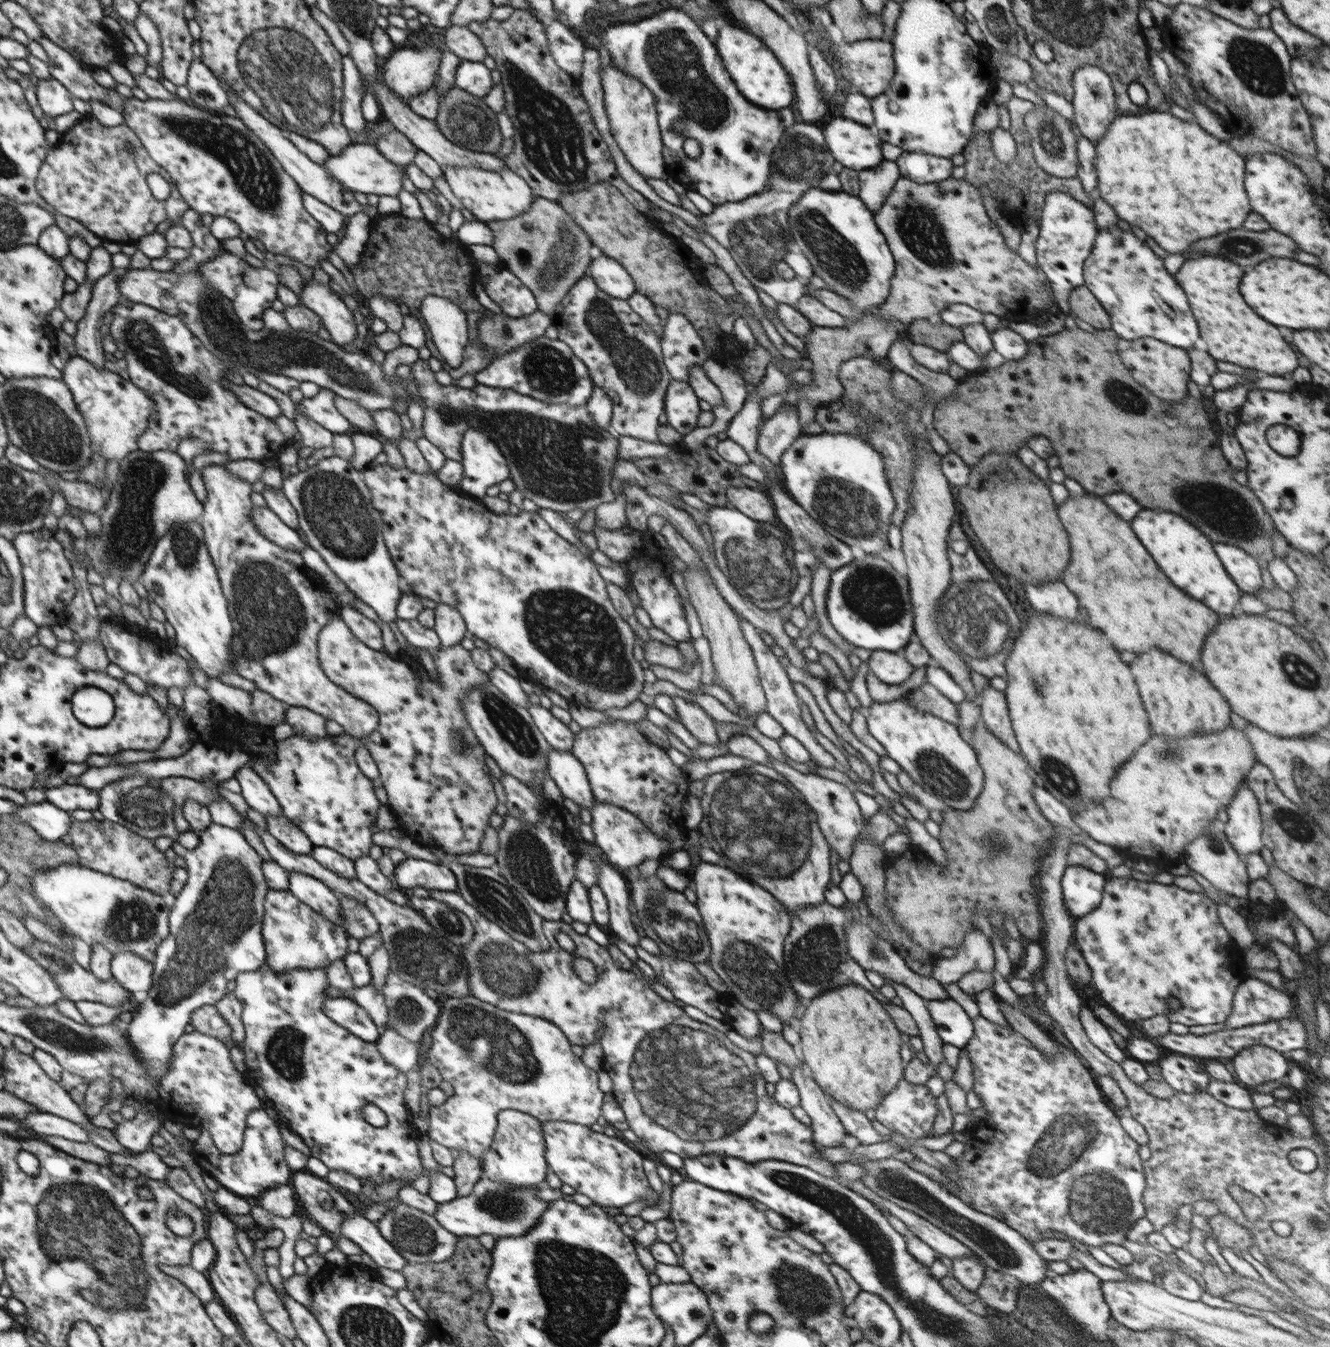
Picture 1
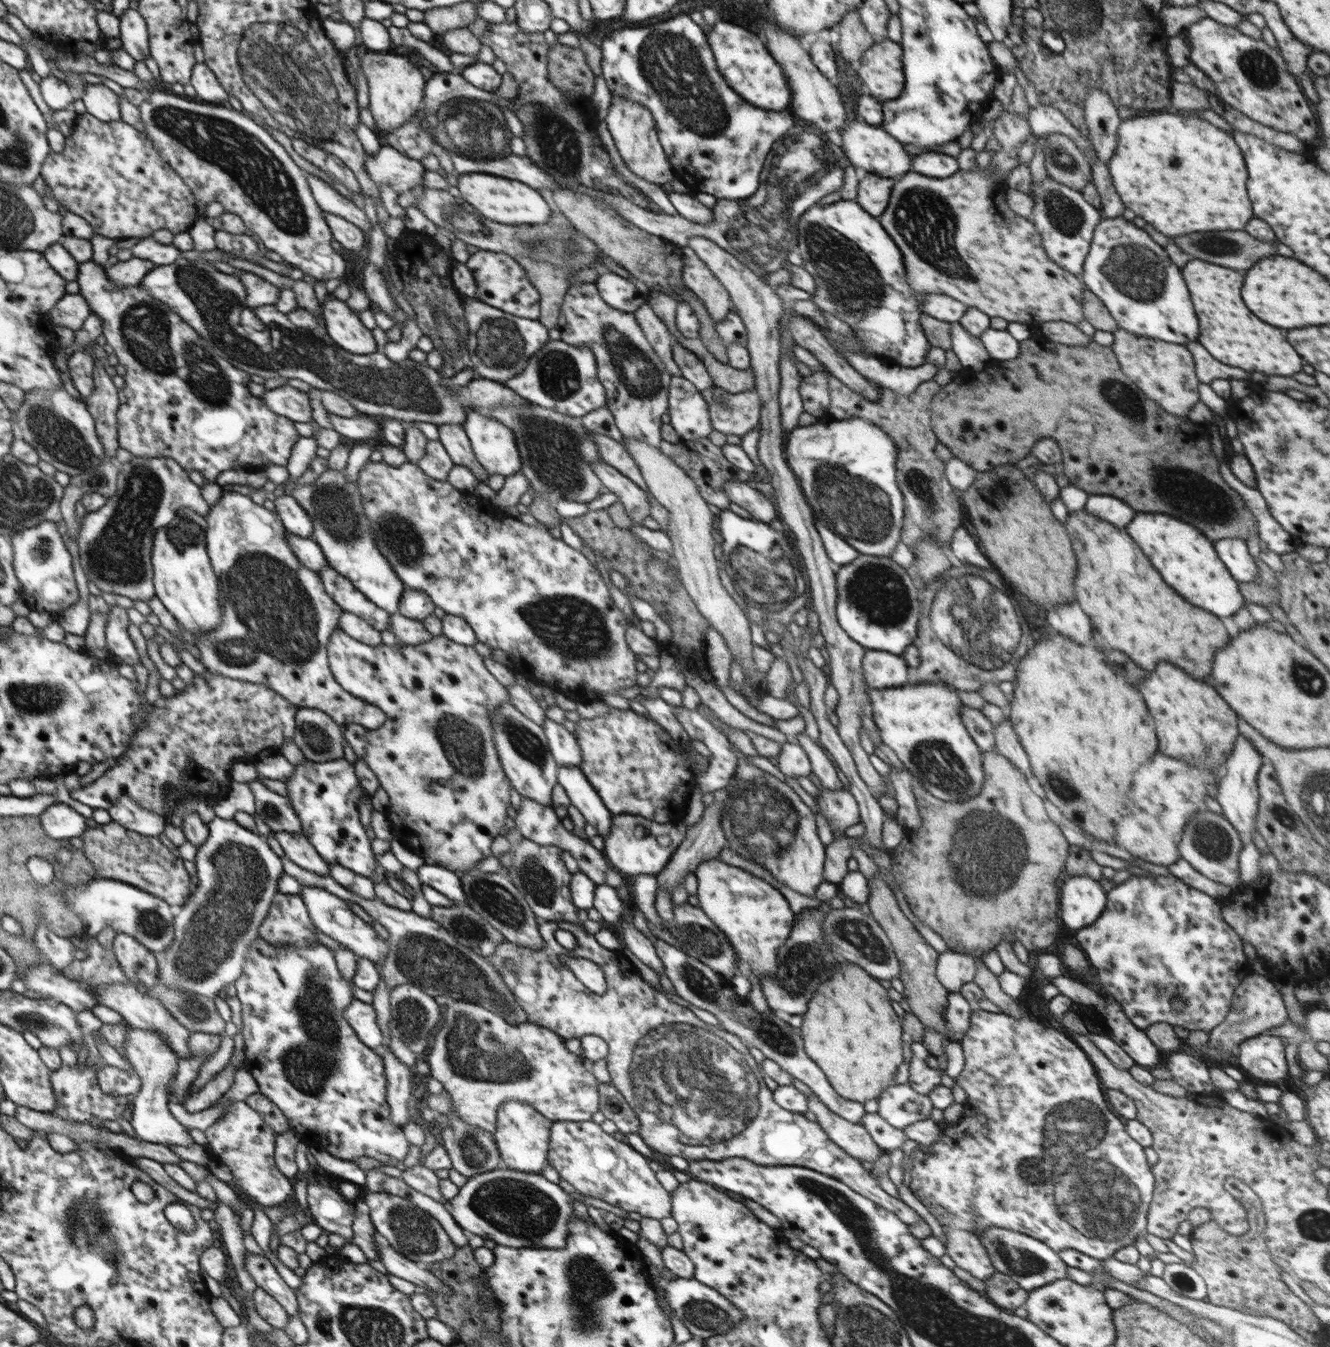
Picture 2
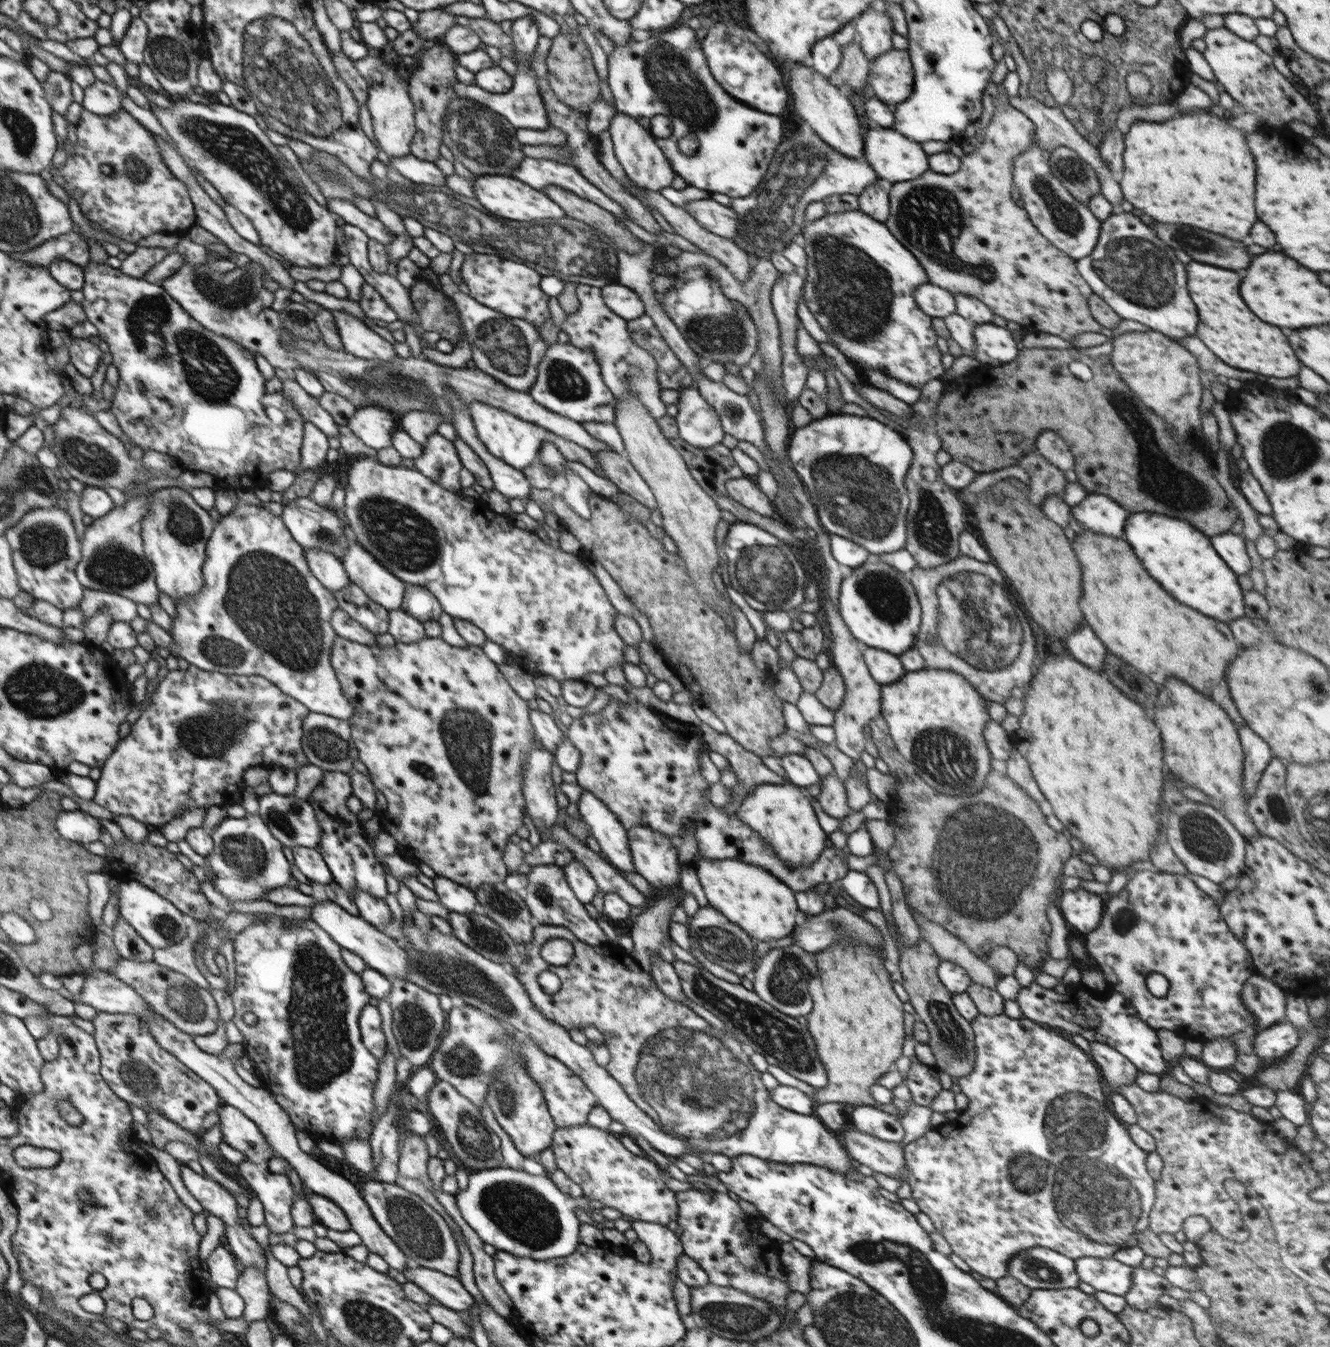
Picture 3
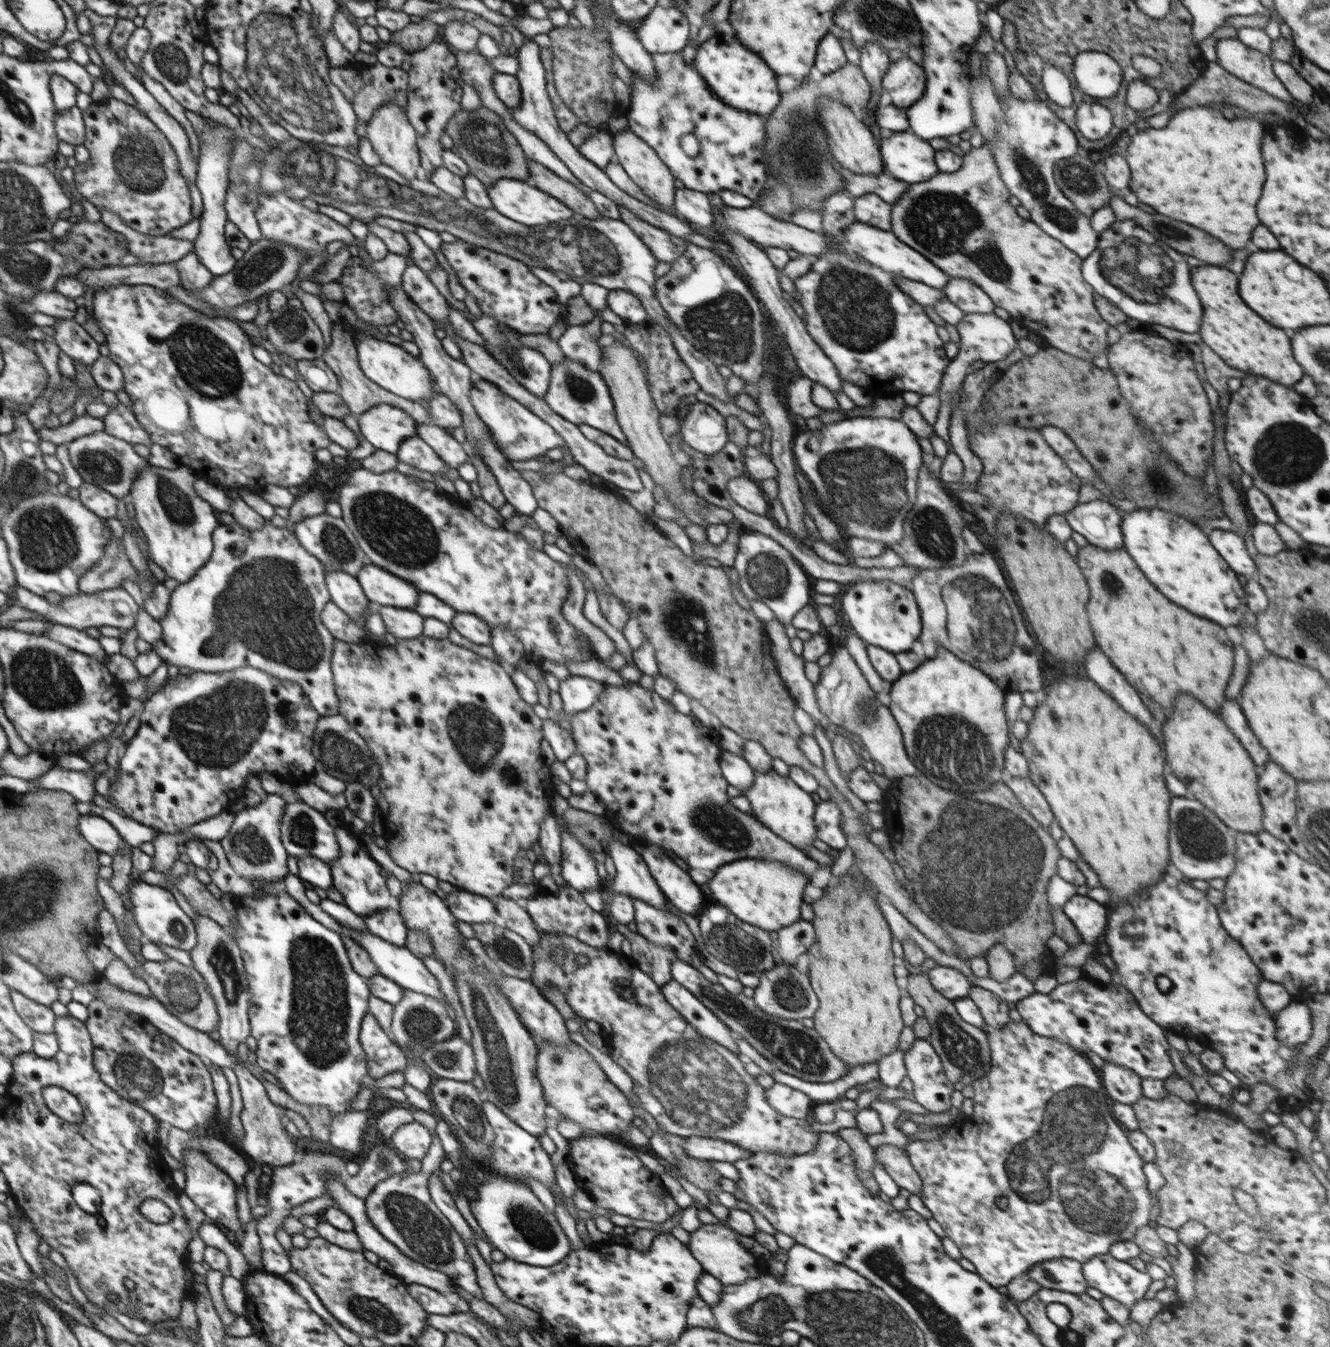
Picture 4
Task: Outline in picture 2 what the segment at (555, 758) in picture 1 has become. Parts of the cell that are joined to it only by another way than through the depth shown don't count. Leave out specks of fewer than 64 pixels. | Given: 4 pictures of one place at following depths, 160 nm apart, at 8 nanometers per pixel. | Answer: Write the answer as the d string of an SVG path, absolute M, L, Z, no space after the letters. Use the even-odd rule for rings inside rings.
M559 766L557 783L566 789L571 804L574 804L584 815L586 823L595 826L601 837L607 836L612 825L612 813L607 810L606 805L579 767Z

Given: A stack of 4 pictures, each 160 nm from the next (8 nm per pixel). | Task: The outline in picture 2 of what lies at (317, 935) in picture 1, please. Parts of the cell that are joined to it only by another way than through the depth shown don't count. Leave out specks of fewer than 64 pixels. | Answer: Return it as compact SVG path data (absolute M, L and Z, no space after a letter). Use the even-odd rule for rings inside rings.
M278 891L259 926L259 936L275 947L294 948L307 953L318 943L314 927L302 897Z

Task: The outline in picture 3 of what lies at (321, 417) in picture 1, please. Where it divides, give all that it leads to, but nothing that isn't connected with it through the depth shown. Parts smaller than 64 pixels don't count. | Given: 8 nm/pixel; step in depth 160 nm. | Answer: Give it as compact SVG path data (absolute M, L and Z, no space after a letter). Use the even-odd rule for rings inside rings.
M359 407L346 425L366 446L379 451L393 446L393 432L400 428L400 419L382 407Z

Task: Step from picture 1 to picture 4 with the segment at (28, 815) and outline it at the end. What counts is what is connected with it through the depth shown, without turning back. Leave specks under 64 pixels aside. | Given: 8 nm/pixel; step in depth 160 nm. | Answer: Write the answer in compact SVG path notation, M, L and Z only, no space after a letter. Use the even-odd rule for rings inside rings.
M81 816L78 830L96 850L113 856L124 840L118 830L100 816Z

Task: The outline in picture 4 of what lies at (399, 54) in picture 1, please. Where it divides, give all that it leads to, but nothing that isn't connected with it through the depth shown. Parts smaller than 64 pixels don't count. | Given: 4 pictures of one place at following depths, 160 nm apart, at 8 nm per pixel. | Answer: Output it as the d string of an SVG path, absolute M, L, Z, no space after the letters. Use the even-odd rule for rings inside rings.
M386 103L386 105L382 105L380 109L374 111L372 119L368 122L365 137L370 141L374 152L377 152L382 164L395 170L406 180L413 180L413 178L421 176L421 158L417 147L417 133L410 125L407 112L402 111L398 105Z

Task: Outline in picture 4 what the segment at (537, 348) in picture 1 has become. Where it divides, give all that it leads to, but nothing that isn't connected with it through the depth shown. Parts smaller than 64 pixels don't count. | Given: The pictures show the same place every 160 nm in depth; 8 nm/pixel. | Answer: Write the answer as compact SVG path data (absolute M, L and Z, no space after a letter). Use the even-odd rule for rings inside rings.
M565 358L562 364L552 364L551 367L549 391L543 398L546 404L556 414L562 415L562 418L570 422L577 425L592 426L592 428L597 428L609 434L612 438L628 445L628 439L617 421L615 406L609 388L599 371L592 372L583 364L574 362L569 358Z

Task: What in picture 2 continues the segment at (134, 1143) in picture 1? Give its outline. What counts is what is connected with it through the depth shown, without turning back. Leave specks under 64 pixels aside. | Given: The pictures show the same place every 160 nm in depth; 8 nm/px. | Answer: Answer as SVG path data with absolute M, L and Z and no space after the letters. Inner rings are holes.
M218 817L210 821L208 838L203 842L202 846L198 846L194 862L197 868L196 876L199 878L199 883L192 887L191 895L188 897L186 904L176 909L176 915L174 917L175 940L164 950L164 962L158 964L158 978L160 978L167 987L176 987L177 989L190 991L191 993L212 999L222 988L233 986L233 982L242 974L242 967L245 963L245 956L247 955L249 946L253 943L253 940L260 937L259 926L270 910L274 895L279 891L278 881L285 872L282 859L270 849L266 837L240 826L240 824L237 824L233 819L224 820L224 818ZM138 1028L128 1029L124 1050L126 1050L128 1063L136 1069L136 1074L142 1080L140 1093L135 1094L136 1098L133 1101L133 1117L130 1123L134 1132L142 1140L153 1142L153 1144L194 1146L195 1142L188 1129L178 1122L168 1109L169 1099L166 1086L178 1072L179 1058L176 1057L176 1053L170 1049L170 1045L160 1037L160 1034Z

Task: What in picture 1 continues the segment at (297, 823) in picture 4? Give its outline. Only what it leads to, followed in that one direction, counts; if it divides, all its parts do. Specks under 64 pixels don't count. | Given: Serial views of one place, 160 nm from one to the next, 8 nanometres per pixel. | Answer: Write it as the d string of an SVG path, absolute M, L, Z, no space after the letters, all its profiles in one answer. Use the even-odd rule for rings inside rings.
M247 764L239 768L234 778L240 783L241 795L250 807L265 818L268 815L272 815L272 817L283 815L278 799L272 794L264 779L252 767Z

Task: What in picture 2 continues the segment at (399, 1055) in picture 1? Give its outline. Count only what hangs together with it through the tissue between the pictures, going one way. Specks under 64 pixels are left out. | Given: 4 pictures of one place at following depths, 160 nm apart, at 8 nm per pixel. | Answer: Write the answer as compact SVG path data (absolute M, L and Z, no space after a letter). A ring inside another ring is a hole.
M390 1048L381 1049L379 1053L388 1080L386 1101L388 1101L389 1106L389 1119L394 1126L403 1127L413 1120L408 1113L408 1100L410 1100L414 1092L413 1078L416 1072L414 1068L402 1065L402 1062L394 1056Z

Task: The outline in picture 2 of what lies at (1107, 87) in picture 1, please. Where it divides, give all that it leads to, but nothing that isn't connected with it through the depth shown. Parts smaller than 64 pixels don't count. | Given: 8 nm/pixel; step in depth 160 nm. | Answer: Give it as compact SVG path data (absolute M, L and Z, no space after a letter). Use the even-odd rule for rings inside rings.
M1089 90L1084 102L1084 122L1096 156L1104 163L1114 156L1118 144L1118 128L1121 124L1117 106L1110 100L1108 93L1098 90Z

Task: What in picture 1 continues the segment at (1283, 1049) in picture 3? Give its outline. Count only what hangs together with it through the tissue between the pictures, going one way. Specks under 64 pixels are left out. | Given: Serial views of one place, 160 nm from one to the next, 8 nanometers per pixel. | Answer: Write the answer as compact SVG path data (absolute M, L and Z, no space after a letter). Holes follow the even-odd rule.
M1268 1046L1244 1048L1232 1062L1236 1082L1250 1090L1265 1082L1286 1081L1291 1063L1285 1054Z

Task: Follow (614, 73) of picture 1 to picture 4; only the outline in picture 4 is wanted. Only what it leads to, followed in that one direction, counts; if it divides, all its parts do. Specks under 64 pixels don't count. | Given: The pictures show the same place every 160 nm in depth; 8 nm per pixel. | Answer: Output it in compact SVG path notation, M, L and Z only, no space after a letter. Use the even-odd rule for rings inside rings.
M631 130L618 132L613 136L613 147L615 150L614 160L623 166L623 169L629 174L629 177L646 194L646 197L664 205L666 209L674 207L674 175L670 169L660 160L655 150L638 138Z

